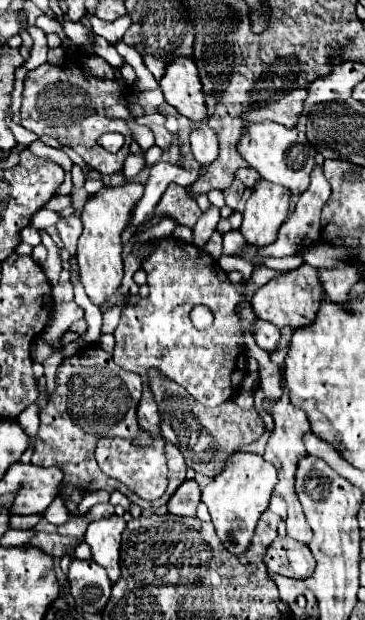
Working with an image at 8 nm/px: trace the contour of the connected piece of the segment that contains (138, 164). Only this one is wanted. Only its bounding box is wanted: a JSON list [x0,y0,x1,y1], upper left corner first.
[123,151,145,179]

